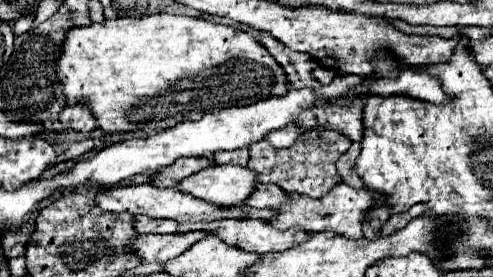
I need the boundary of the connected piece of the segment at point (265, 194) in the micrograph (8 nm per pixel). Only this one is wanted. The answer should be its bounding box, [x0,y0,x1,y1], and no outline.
[244,183,286,209]

